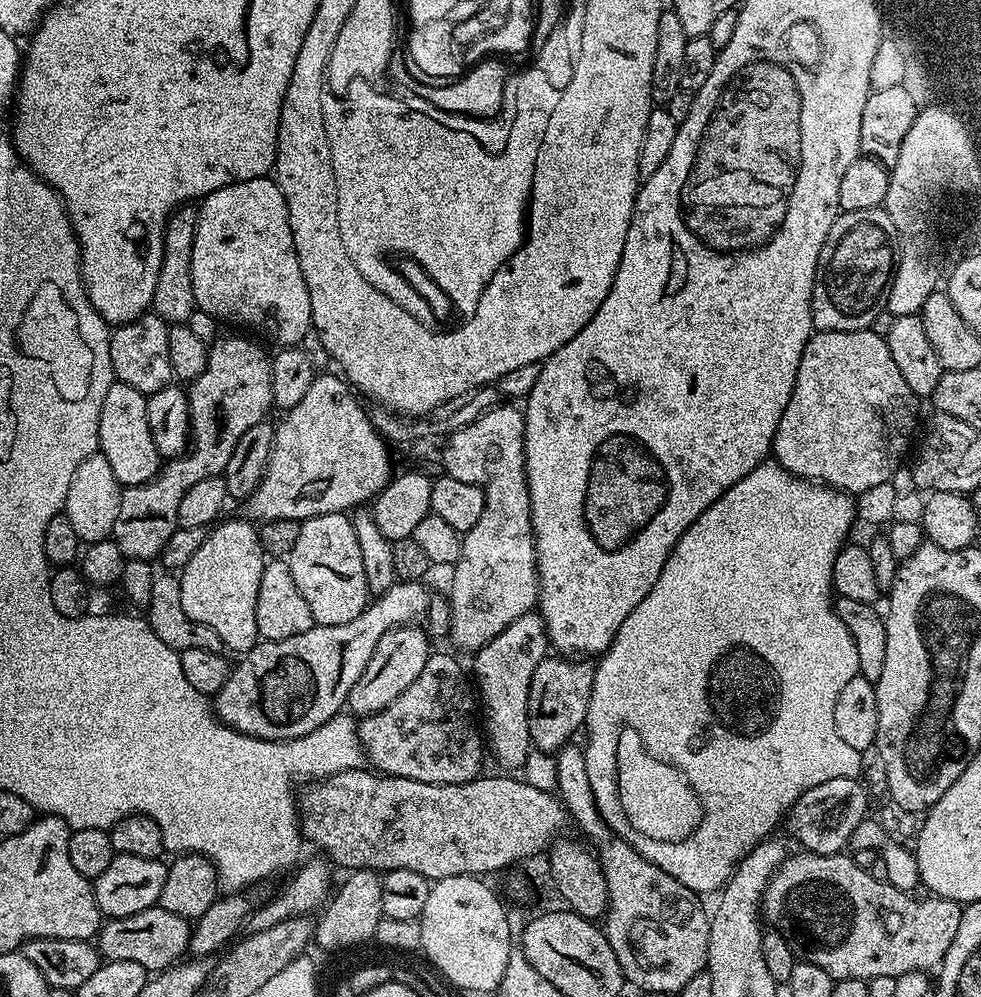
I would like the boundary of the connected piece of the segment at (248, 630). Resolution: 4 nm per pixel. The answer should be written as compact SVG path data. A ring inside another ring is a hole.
M244 518L227 520L217 523L205 535L194 558L190 558L179 573L182 607L194 622L210 626L225 649L233 648L236 654L243 654L260 640L256 607L266 553L260 544L260 533L255 523Z

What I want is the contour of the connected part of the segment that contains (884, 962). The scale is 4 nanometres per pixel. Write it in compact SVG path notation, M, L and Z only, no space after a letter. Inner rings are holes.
M800 850L797 856L789 855L785 859L779 869L774 874L774 878L770 878L770 882L764 891L764 897L760 903L760 910L765 921L768 920L769 925L774 926L775 931L781 932L783 936L791 938L797 945L804 944L808 940L808 948L813 952L815 963L822 966L822 970L826 970L826 974L832 976L833 981L837 980L872 980L879 975L900 976L910 971L923 972L925 970L935 969L937 965L943 961L944 955L950 950L950 942L954 942L954 934L958 934L960 923L964 917L964 908L959 900L948 900L944 896L932 894L928 900L916 900L912 894L903 892L900 888L895 888L895 883L889 882L887 879L879 878L875 880L866 869L860 864L855 864L848 857L848 854L818 854L817 852L809 852Z

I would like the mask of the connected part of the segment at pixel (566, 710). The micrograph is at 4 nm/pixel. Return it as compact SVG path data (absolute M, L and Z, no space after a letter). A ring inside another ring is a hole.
M552 654L538 662L538 670L534 670L530 678L528 699L530 738L535 751L556 754L575 737L572 735L576 731L584 728L595 673L593 661L588 658L569 658L564 654Z

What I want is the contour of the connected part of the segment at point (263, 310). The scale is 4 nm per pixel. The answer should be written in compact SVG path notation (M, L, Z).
M259 176L243 180L222 190L214 190L199 201L192 255L192 277L197 309L208 316L229 320L232 324L245 324L265 332L276 346L300 346L308 332L313 331L310 294L302 278L302 266L290 234L290 218L282 190L275 179Z

